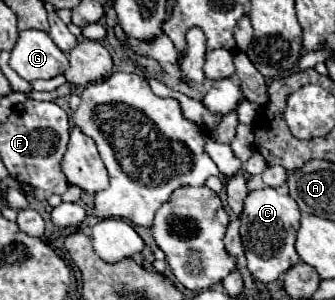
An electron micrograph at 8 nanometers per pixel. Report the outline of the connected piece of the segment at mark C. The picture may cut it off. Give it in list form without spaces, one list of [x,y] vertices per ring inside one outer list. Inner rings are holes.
[[[263,187],[249,191],[243,203],[241,213],[241,241],[247,257],[247,269],[259,283],[277,281],[287,269],[299,263],[299,255],[295,253],[295,233],[299,225],[299,207],[293,197],[279,193],[273,187]]]

